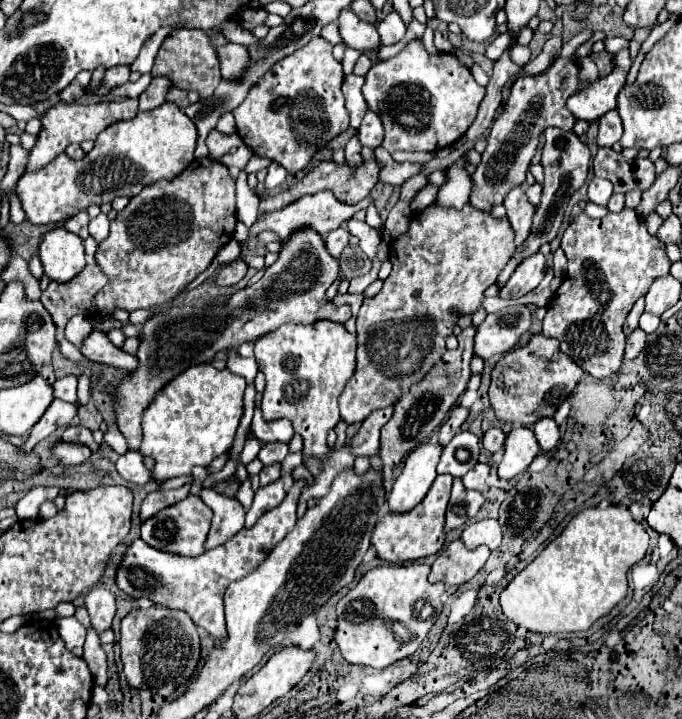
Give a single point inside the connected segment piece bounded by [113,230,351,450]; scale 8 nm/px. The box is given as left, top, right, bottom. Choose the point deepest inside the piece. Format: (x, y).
(292, 290)

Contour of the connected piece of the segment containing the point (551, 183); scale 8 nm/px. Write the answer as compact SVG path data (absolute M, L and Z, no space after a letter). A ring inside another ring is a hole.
M547 128L545 130L545 146L543 146L543 154L541 154L541 164L543 164L543 170L545 170L543 198L541 198L541 204L537 206L529 238L521 246L517 246L515 254L511 256L511 260L507 262L503 272L497 276L497 286L499 288L511 278L513 270L517 268L517 264L521 260L525 260L527 256L535 254L541 244L547 244L547 242L551 242L555 238L555 234L557 234L557 230L559 230L559 226L563 222L563 212L567 208L567 202L569 202L571 194L575 190L579 190L583 186L583 182L587 180L589 160L591 160L589 148L573 132L563 132L559 128Z

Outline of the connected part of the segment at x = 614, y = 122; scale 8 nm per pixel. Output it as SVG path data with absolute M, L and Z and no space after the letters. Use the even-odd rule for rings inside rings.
M611 110L599 118L599 134L597 134L599 146L613 146L615 142L621 140L621 134L623 134L623 124L619 120L617 110Z

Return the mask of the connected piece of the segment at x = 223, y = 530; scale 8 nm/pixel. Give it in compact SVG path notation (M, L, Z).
M201 490L199 498L213 510L213 522L211 530L205 540L205 550L211 550L229 538L233 538L245 524L245 510L235 498L227 498L219 492Z

